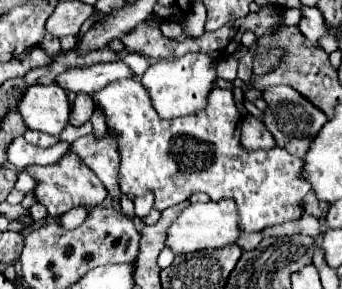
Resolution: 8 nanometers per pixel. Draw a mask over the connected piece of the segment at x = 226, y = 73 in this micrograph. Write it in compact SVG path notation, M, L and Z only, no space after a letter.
M228 56L224 60L218 60L216 62L216 76L222 78L222 80L234 80L236 78L236 68L238 68L238 60Z

